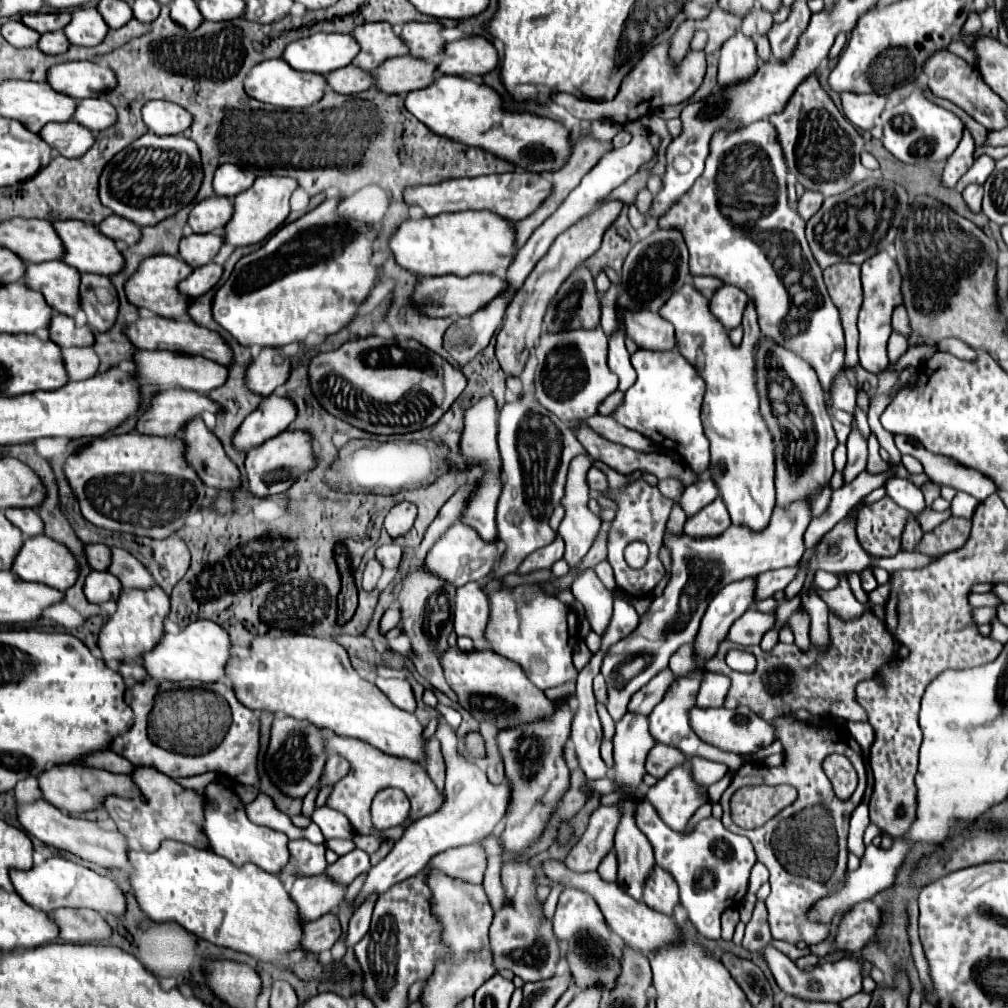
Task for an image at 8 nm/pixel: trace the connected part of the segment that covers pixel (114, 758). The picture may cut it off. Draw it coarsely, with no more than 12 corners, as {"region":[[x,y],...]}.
{"region":[[112,750],[90,754],[82,764],[116,774],[132,774],[134,766]]}

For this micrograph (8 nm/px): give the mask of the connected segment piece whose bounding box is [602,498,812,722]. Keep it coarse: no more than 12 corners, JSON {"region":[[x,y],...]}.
{"region":[[812,500],[754,532],[666,534],[672,578],[604,652],[608,714],[690,644],[730,582],[794,568]]}

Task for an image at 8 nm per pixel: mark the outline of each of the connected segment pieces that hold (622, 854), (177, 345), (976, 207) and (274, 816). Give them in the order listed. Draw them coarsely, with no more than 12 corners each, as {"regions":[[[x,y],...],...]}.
{"regions":[[[636,802],[616,832],[618,882],[642,900],[646,876],[654,870],[650,840],[634,824]],[[138,318],[126,328],[140,350],[196,354],[230,368],[232,348],[192,320]],[[970,184],[962,192],[972,212],[982,210],[982,188]],[[258,794],[244,804],[246,816],[290,840],[308,838],[324,844],[318,826],[306,830],[294,828],[292,820],[276,812],[268,794]]]}

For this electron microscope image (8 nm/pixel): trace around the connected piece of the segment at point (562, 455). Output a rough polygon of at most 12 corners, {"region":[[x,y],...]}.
{"region":[[534,392],[504,404],[496,580],[548,546],[570,460],[586,454]]}

